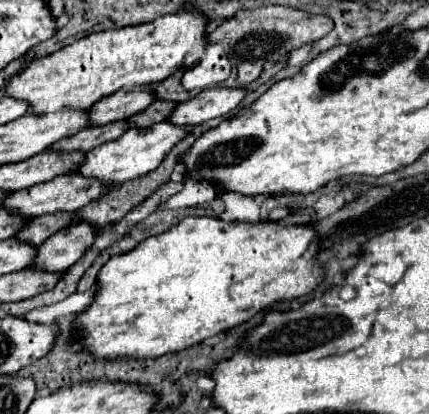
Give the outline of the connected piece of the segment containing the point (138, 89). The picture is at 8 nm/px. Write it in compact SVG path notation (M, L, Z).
M133 86L117 90L107 98L101 98L91 106L91 126L105 126L117 120L127 120L129 116L145 110L151 104L153 90L151 86Z

